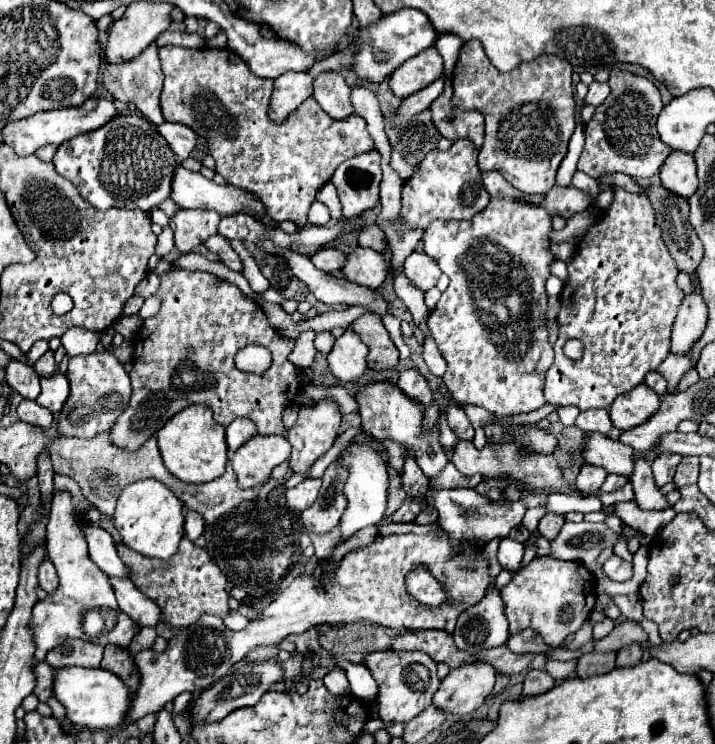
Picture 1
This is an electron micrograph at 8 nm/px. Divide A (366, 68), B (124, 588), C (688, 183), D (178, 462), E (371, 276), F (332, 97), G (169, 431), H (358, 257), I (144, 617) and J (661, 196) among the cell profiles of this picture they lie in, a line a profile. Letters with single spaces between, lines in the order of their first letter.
A
B I
C
D G
E H
F
J

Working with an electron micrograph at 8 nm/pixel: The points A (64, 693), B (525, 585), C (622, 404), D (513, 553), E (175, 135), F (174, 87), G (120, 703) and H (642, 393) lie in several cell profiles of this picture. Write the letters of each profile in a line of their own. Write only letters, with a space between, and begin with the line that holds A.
A G
B
C H
D
E
F

